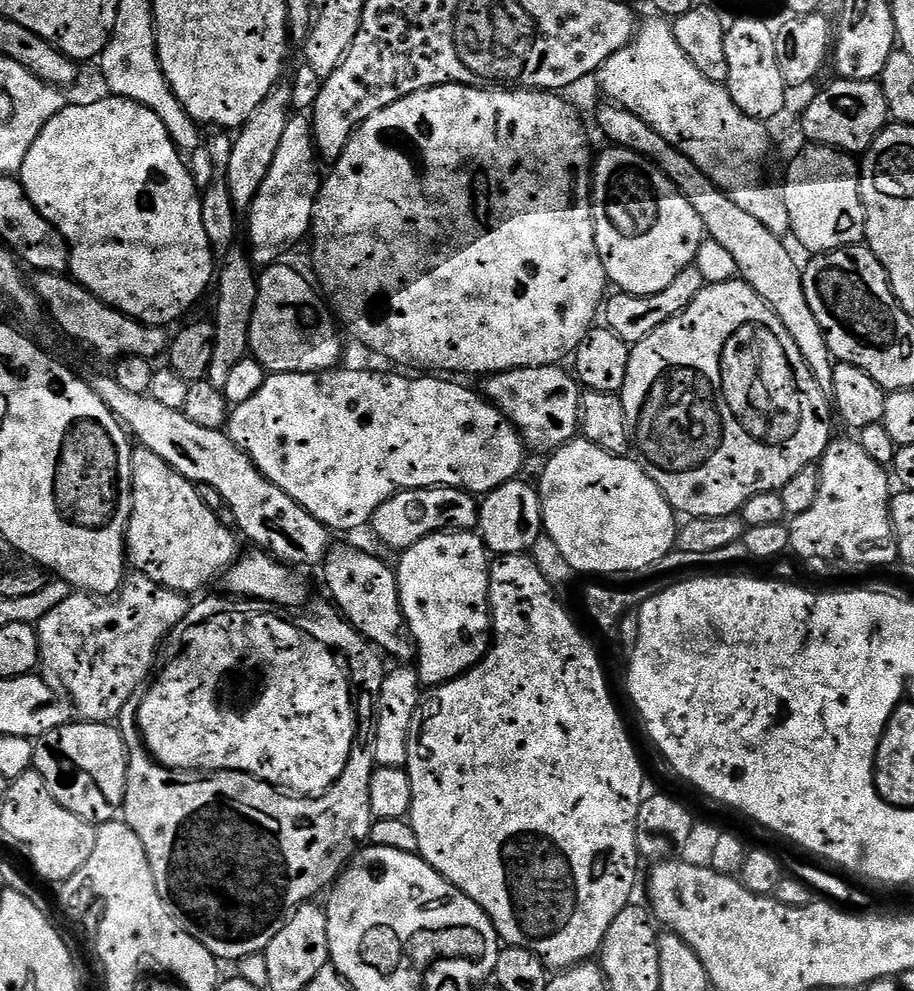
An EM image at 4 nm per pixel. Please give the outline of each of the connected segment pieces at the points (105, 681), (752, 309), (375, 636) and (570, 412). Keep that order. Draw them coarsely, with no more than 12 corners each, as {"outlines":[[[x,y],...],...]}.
{"outlines":[[[137,572],[37,621],[38,674],[113,723],[191,603]],[[743,278],[631,345],[618,395],[688,518],[737,515],[834,439]],[[360,548],[322,565],[340,615],[396,662],[416,655],[395,571]],[[560,366],[497,372],[483,395],[525,445],[577,439],[581,385]]]}

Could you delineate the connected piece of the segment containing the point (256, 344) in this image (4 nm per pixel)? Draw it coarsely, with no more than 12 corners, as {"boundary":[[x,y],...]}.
{"boundary":[[292,268],[259,273],[251,355],[272,374],[335,369],[337,317]]}

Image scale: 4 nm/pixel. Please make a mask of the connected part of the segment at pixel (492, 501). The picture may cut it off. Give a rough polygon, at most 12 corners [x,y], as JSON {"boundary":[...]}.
{"boundary":[[517,478],[479,501],[478,534],[500,558],[542,540],[539,491]]}

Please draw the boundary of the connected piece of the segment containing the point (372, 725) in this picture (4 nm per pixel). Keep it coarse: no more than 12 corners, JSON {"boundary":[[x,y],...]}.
{"boundary":[[376,706],[346,770],[293,798],[185,774],[123,729],[122,819],[172,917],[258,956],[374,819]]}

